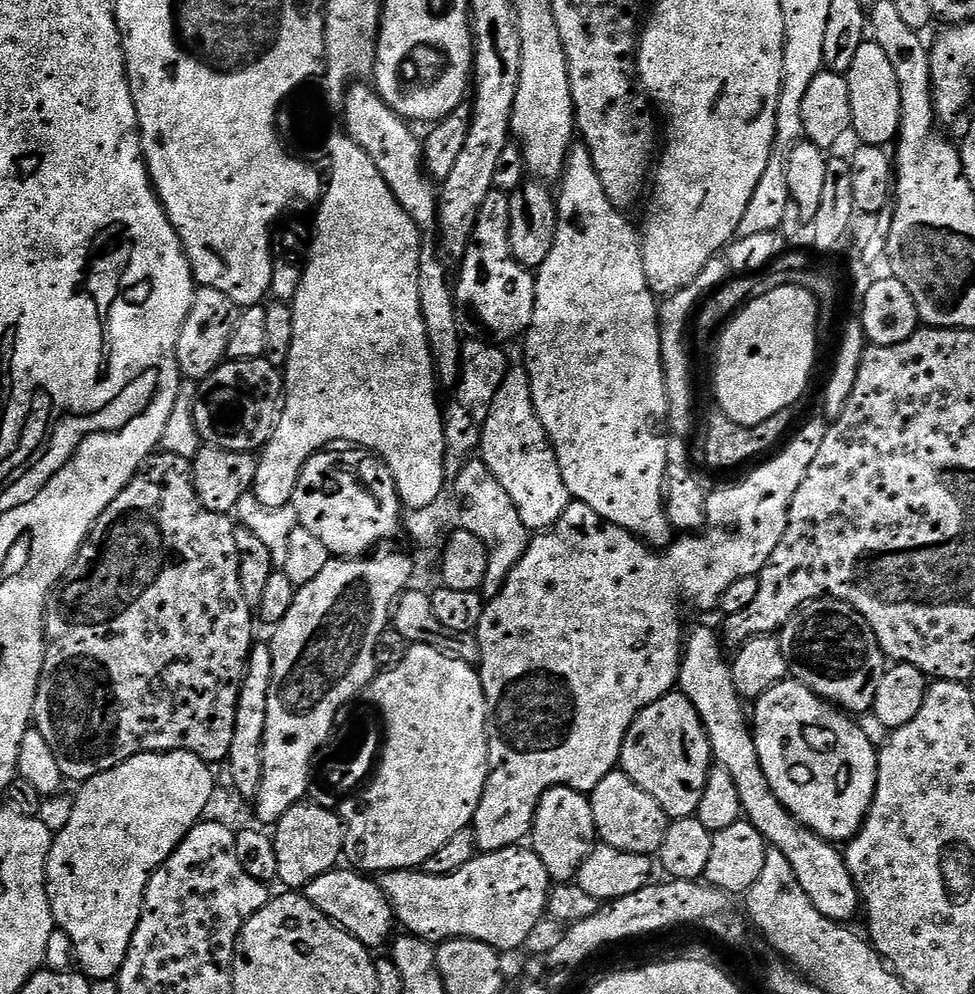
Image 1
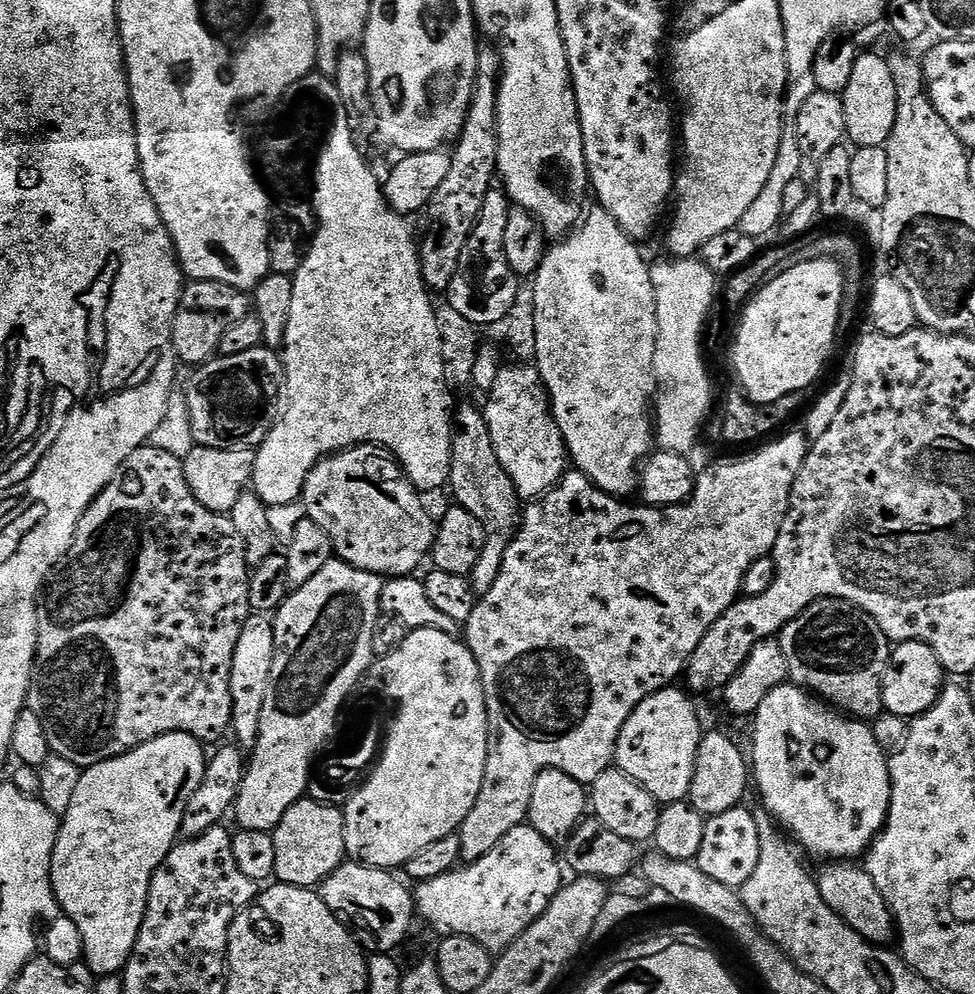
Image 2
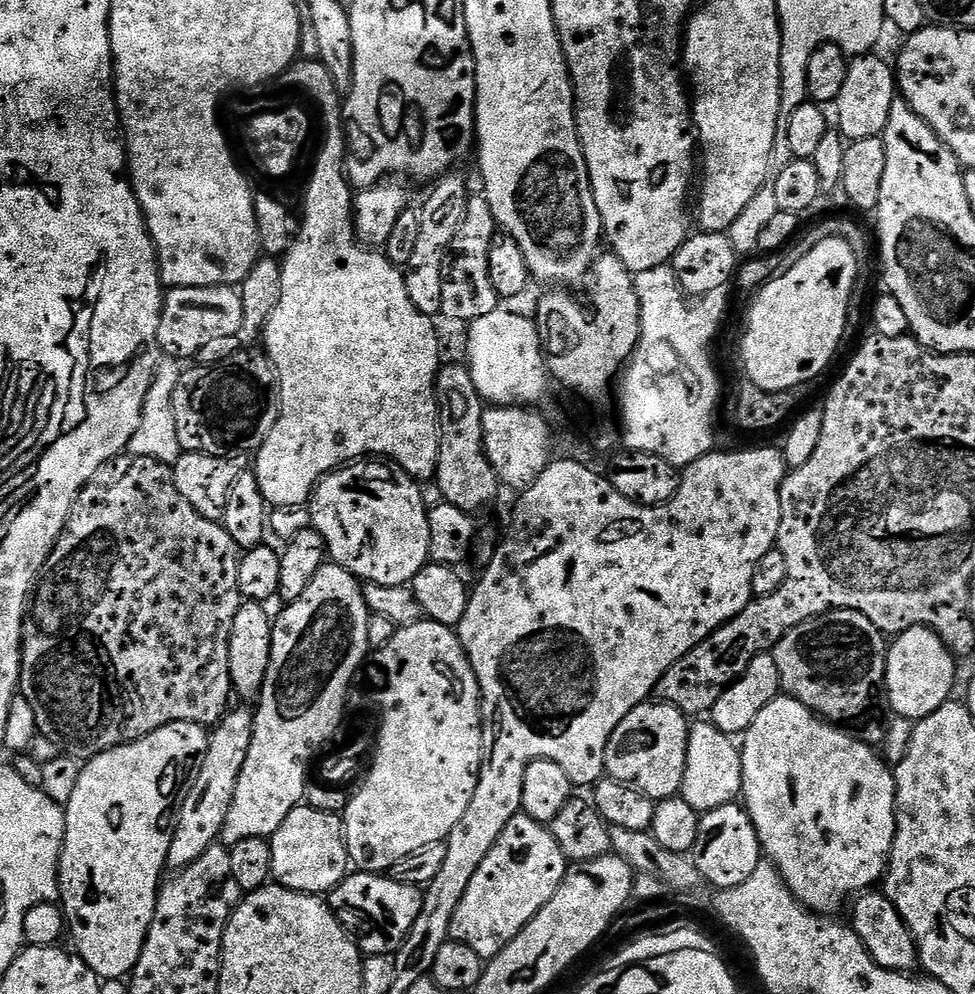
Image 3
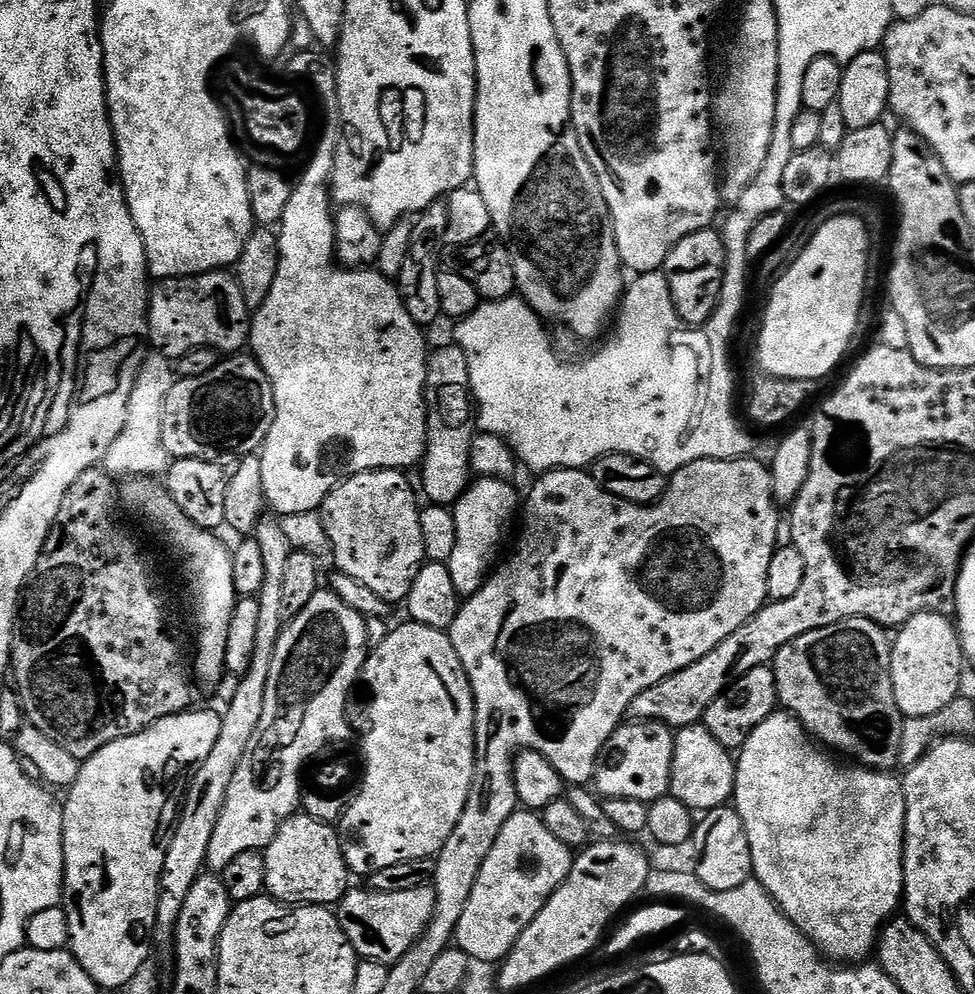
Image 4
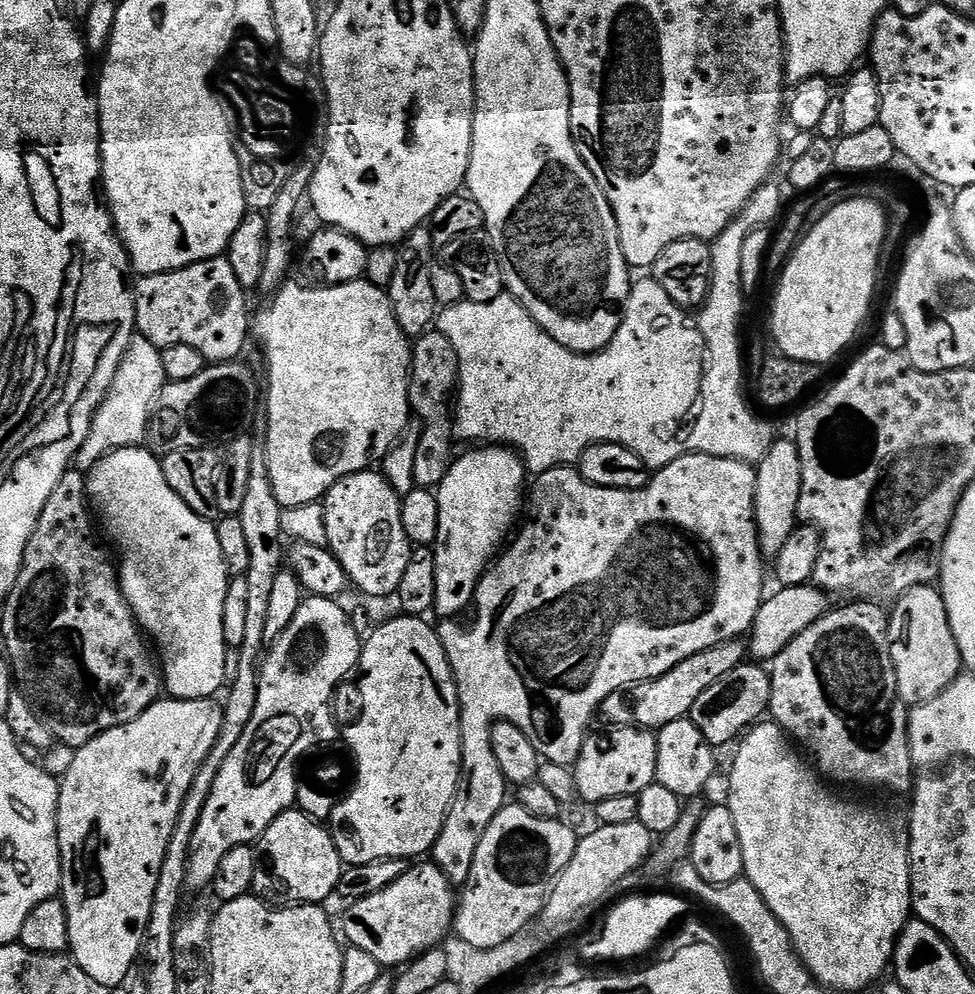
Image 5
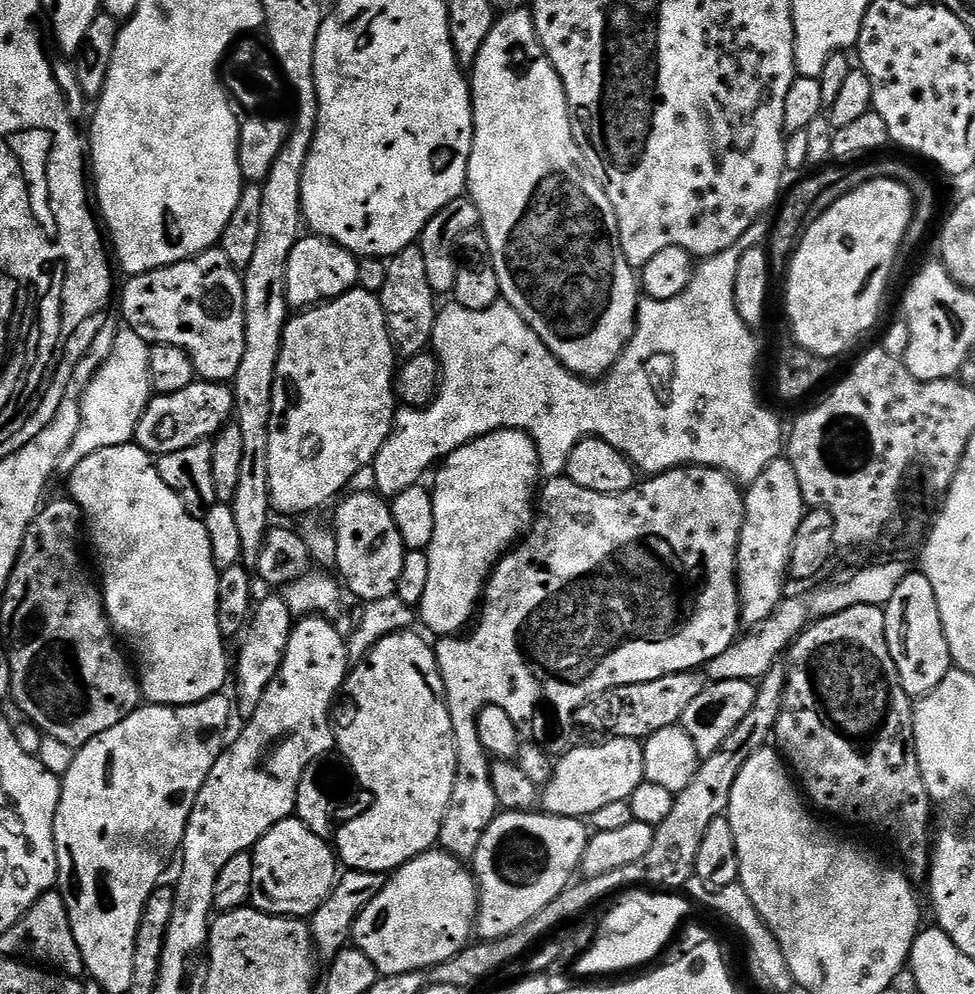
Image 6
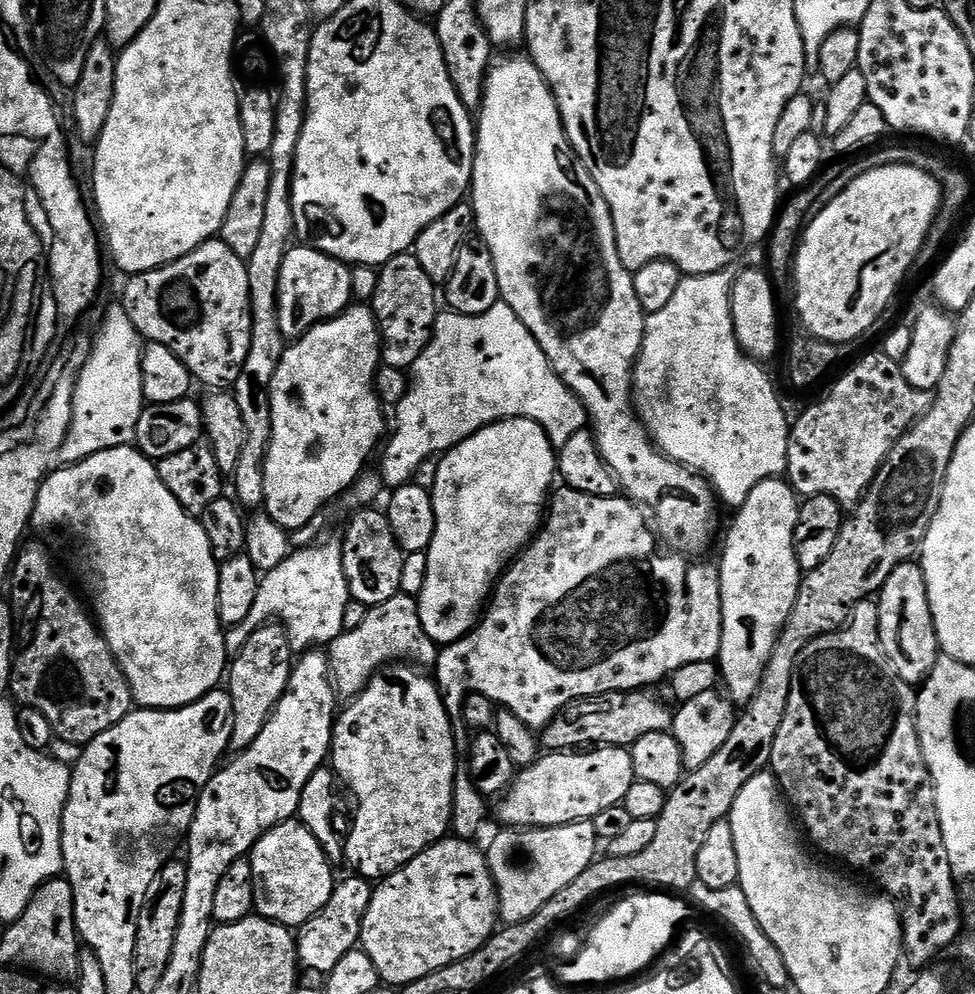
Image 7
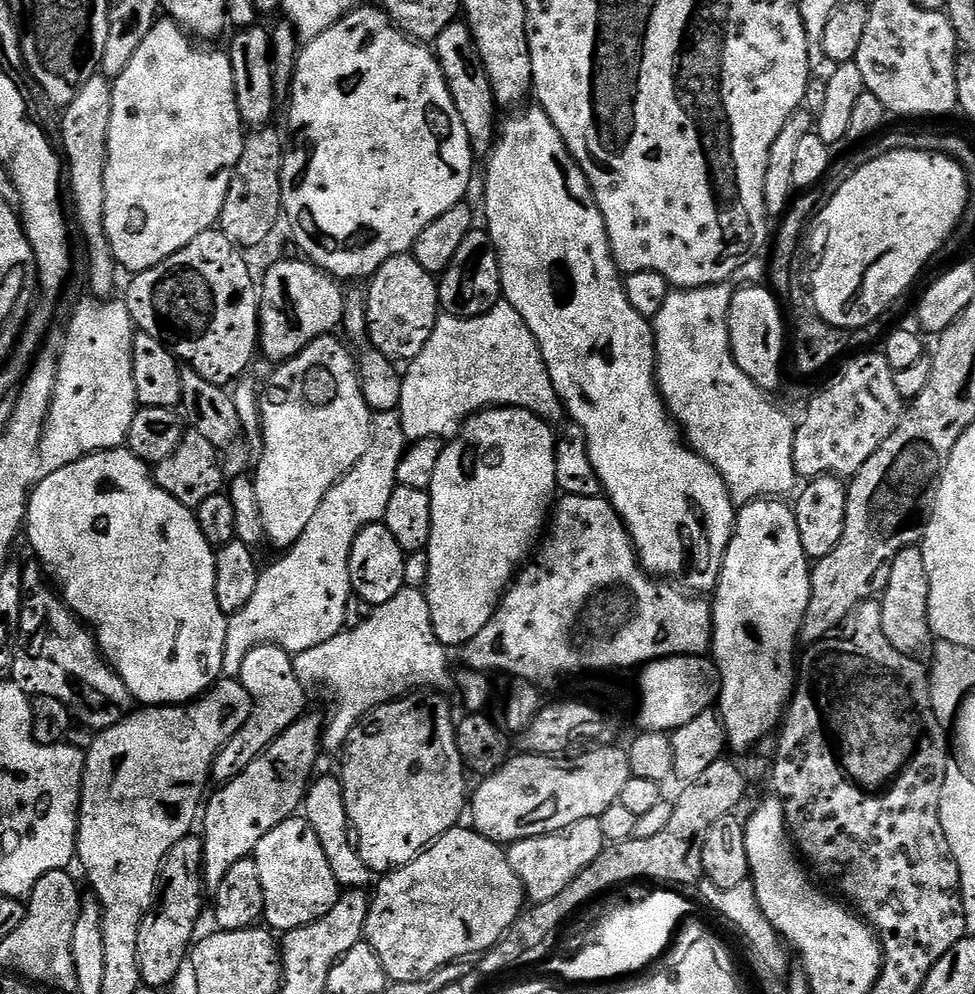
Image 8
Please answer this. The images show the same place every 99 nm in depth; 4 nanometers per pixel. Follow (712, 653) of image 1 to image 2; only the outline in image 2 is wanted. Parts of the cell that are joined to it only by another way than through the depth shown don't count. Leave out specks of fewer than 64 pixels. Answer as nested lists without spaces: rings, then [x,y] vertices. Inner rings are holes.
[[[832,862],[820,872],[820,876],[815,877],[816,889],[820,891],[820,901],[829,908],[832,913],[843,920],[844,925],[848,928],[853,928],[860,937],[867,940],[873,946],[888,946],[888,943],[893,943],[894,940],[894,921],[892,919],[892,911],[888,908],[888,904],[878,890],[874,886],[874,882],[870,878],[870,874],[865,872],[863,867],[856,866],[850,868],[851,865],[842,862]]]

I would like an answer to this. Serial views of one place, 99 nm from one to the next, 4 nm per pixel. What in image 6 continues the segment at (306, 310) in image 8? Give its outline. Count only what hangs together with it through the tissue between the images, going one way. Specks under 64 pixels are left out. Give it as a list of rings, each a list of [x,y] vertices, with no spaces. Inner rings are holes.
[[[315,234],[301,235],[294,250],[290,250],[290,262],[286,270],[289,309],[307,310],[351,292],[361,283],[360,264],[361,261],[354,253],[338,246],[332,240]]]

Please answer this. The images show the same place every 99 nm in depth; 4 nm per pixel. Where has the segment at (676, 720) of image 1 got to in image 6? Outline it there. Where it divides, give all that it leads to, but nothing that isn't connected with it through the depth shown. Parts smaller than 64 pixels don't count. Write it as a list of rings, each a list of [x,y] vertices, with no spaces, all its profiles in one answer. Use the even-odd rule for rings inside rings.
[[[608,738],[604,744],[584,744],[581,748],[572,748],[564,757],[555,761],[555,772],[548,784],[542,788],[542,808],[549,816],[579,816],[591,818],[594,810],[607,806],[610,802],[622,802],[629,800],[638,790],[638,786],[644,783],[644,763],[642,754],[644,746],[641,741],[630,738]]]

